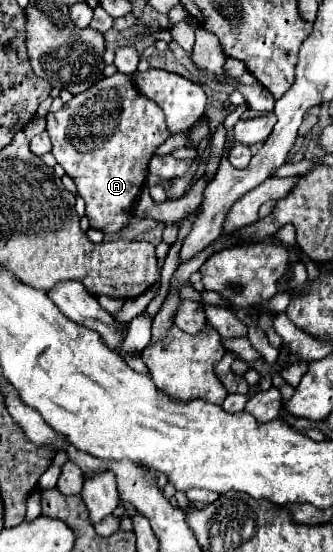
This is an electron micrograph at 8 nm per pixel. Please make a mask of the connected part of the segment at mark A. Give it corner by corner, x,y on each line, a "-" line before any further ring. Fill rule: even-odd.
116,72
110,78
104,78
90,86
86,92
74,96
56,114
48,114
46,120
46,130
52,138
52,154
66,170
66,174
74,180
78,194
84,198
90,228
102,230
104,234
120,232
128,224
136,198
146,182
150,158
154,156
156,148
170,136
170,132
166,130
164,112
160,110
160,106
156,106
156,102
138,94
130,76

